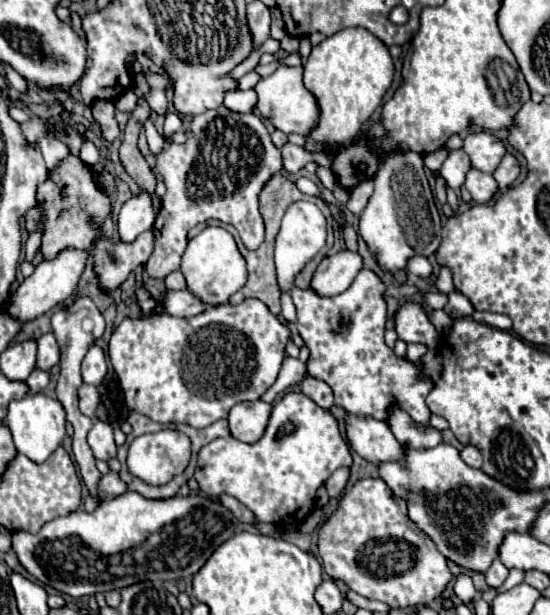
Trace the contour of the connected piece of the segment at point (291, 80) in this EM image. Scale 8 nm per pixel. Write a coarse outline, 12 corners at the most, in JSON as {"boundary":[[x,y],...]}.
{"boundary":[[279,66],[255,92],[257,108],[285,134],[319,122],[303,68]]}

